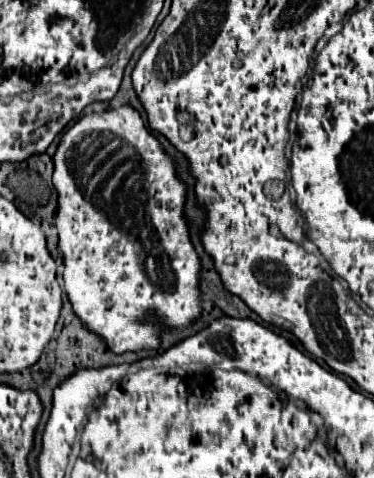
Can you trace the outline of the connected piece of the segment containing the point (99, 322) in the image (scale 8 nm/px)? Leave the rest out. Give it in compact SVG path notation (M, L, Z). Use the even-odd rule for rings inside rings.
M123 105L113 111L89 113L79 119L63 135L63 141L57 147L53 185L59 191L55 227L65 257L65 291L71 285L67 293L73 311L89 329L105 339L113 353L155 349L159 345L159 329L145 323L145 315L151 309L165 317L171 327L187 327L199 317L201 267L183 217L185 185L175 177L171 157L161 149L159 141L143 125L141 115L135 109Z

